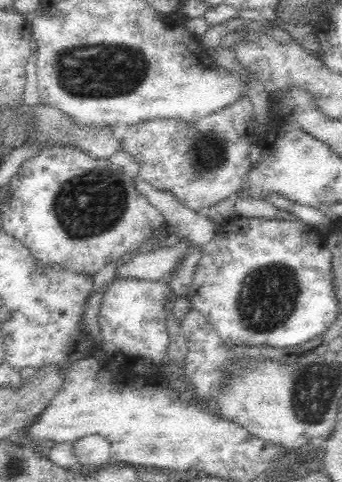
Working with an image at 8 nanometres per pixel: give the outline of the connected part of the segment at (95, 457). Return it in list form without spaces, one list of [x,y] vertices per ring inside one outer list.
[[[99,433],[81,435],[72,446],[83,466],[103,466],[111,461],[109,439]]]

